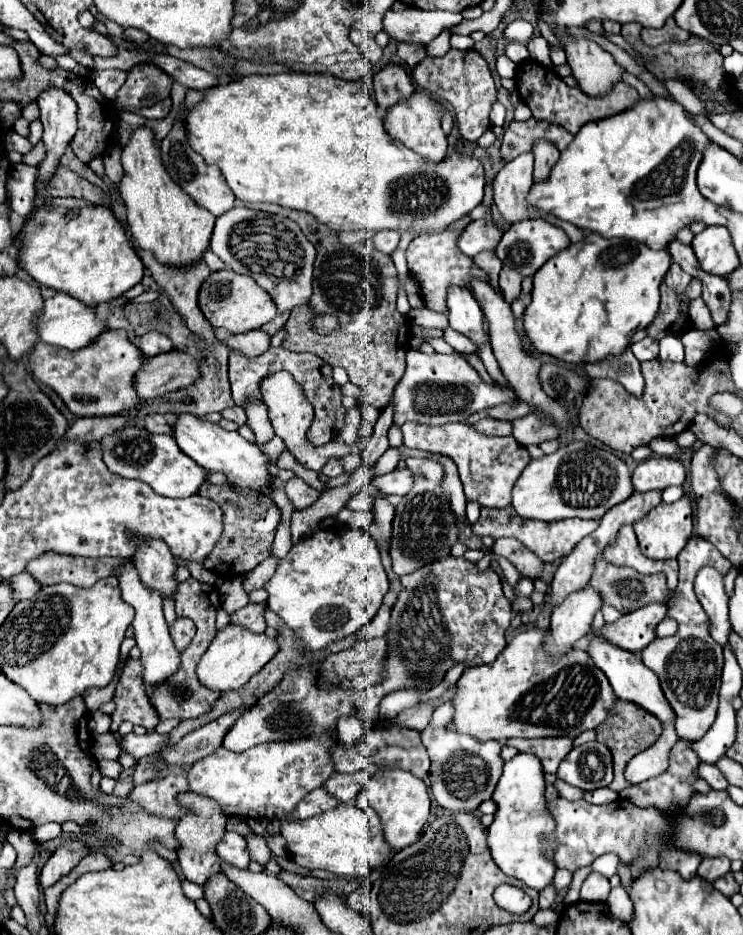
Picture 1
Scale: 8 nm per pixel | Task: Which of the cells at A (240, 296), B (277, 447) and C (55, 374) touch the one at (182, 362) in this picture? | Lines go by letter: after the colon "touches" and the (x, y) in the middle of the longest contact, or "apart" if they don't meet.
A: apart
B: apart
C: touches (132, 381)

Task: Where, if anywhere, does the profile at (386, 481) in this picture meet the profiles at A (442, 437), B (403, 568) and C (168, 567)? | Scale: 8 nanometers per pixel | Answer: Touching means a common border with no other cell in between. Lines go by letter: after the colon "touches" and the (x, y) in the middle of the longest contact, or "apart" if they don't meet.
A: apart
B: touches (411, 479)
C: apart

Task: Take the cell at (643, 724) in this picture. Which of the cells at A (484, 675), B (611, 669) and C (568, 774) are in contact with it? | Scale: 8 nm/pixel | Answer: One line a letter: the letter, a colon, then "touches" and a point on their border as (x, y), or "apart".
A: touches (609, 718)
B: touches (641, 708)
C: touches (611, 758)

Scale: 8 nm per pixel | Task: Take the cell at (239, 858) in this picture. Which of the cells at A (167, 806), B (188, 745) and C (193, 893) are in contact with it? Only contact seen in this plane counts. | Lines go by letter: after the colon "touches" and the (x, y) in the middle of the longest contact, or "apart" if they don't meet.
A: apart
B: apart
C: apart

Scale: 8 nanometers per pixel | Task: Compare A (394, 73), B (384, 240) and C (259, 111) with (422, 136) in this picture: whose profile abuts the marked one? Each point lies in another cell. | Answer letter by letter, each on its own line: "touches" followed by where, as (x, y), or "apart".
A: touches (402, 101)
B: apart
C: touches (407, 146)

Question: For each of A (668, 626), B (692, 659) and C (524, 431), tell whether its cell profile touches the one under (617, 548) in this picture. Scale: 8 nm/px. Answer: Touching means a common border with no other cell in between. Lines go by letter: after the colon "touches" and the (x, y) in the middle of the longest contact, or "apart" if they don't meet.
A: apart
B: touches (678, 574)
C: apart

